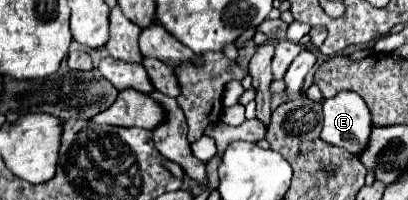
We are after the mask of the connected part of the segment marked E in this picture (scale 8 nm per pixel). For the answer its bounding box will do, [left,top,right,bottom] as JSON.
[321,90,371,156]

